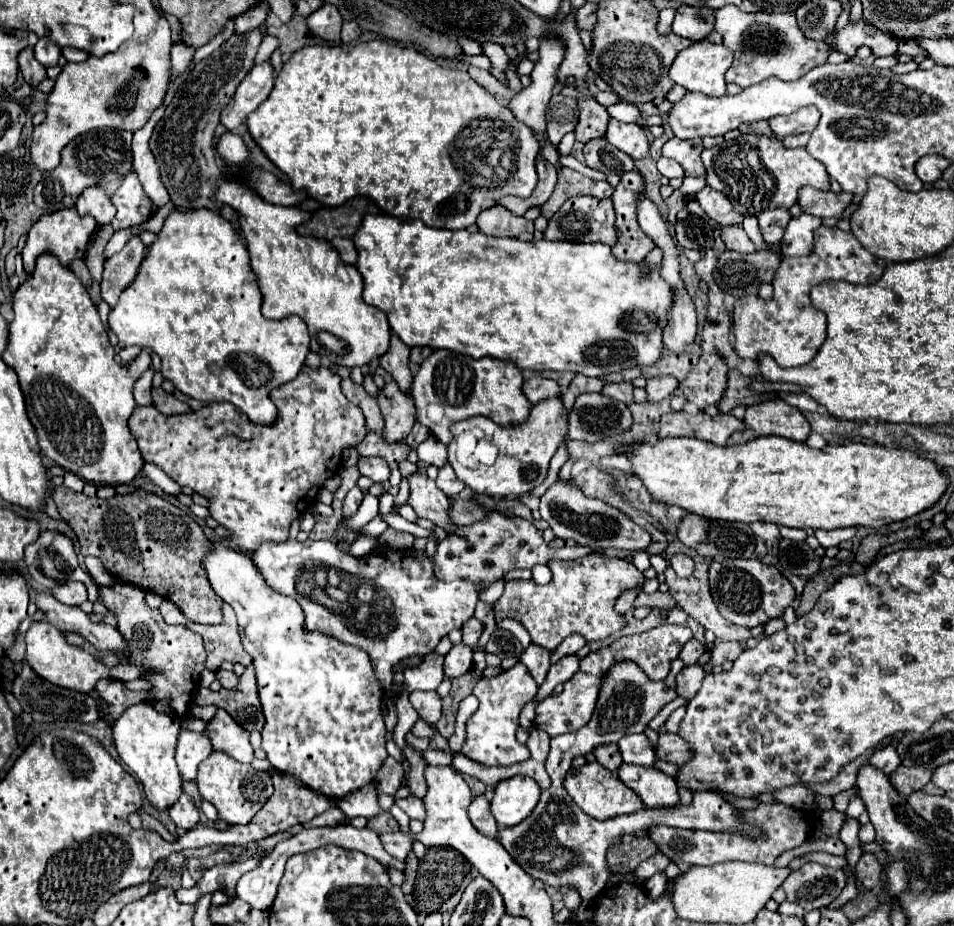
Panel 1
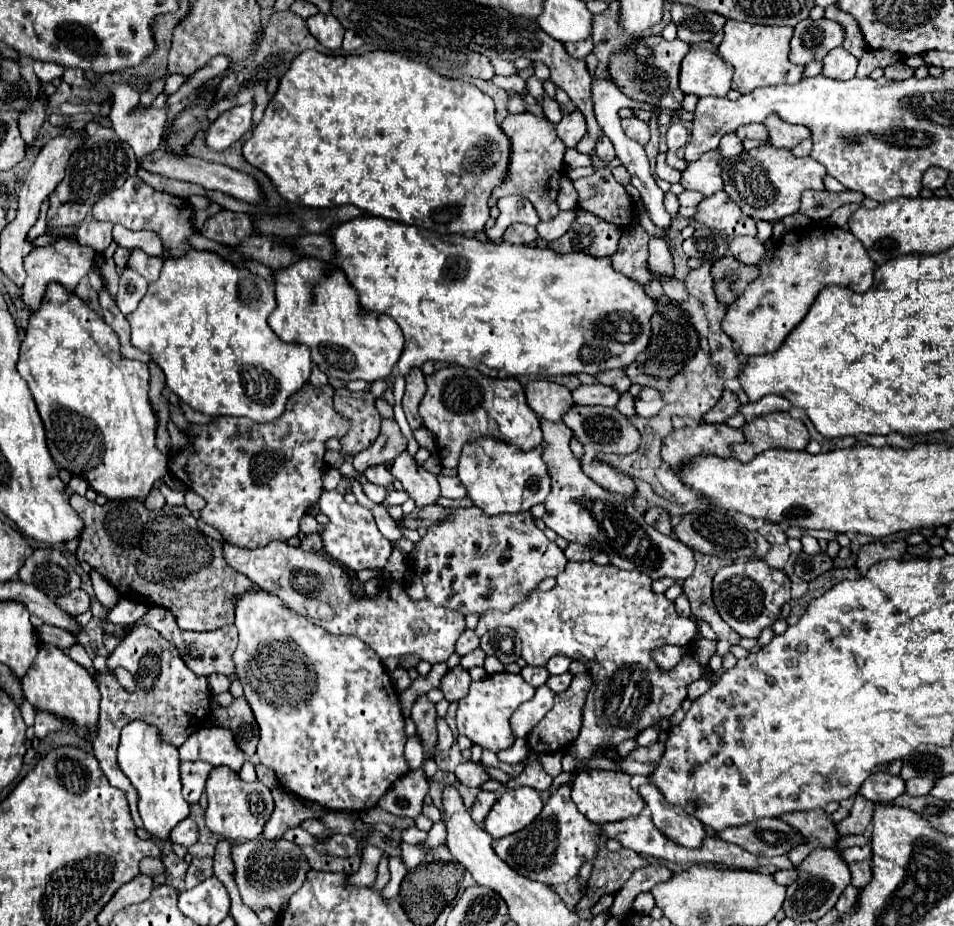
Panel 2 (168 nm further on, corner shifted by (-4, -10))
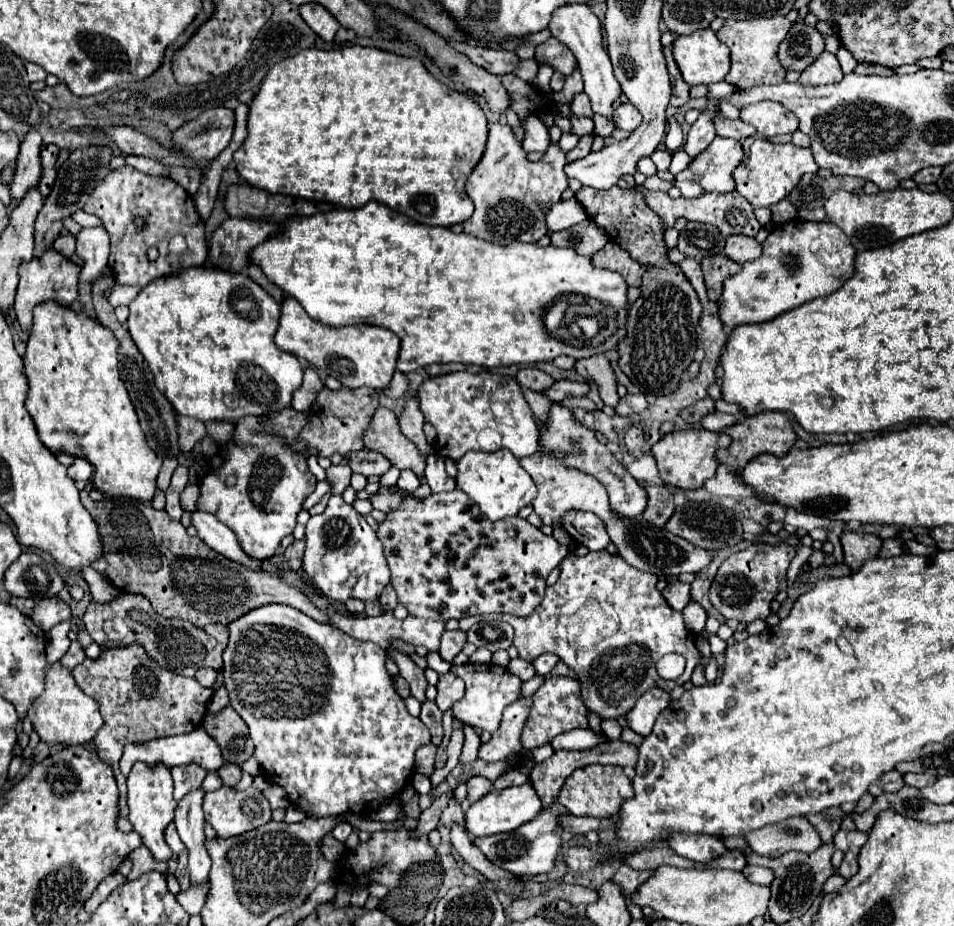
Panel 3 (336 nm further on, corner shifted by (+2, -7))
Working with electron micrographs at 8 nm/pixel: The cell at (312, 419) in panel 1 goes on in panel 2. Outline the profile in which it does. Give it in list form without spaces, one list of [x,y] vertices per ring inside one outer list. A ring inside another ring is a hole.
[[[304,386],[300,392],[296,392],[288,404],[286,404],[286,410],[280,418],[276,418],[274,422],[266,422],[266,424],[258,424],[258,422],[252,422],[250,418],[216,418],[214,422],[210,422],[208,426],[190,426],[188,430],[188,444],[182,448],[182,452],[188,454],[188,466],[184,468],[184,472],[174,472],[176,478],[180,478],[186,486],[190,488],[196,488],[196,493],[206,500],[206,506],[200,510],[200,518],[214,526],[216,530],[220,530],[220,534],[224,536],[224,540],[232,542],[232,544],[238,544],[242,548],[260,548],[260,546],[266,546],[274,540],[288,540],[292,536],[298,536],[300,532],[300,518],[318,502],[320,498],[320,492],[322,492],[322,474],[324,474],[324,442],[328,438],[342,438],[344,436],[344,430],[348,430],[348,422],[344,422],[344,418],[338,418],[338,414],[332,410],[332,386],[322,386],[322,388],[316,388],[316,386]]]

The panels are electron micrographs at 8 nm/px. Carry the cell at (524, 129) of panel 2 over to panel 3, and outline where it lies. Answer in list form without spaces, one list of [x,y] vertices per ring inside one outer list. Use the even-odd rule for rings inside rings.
[[[502,123],[490,125],[490,137],[484,157],[476,165],[476,169],[472,171],[466,183],[466,193],[476,207],[476,215],[472,215],[464,223],[466,233],[500,245],[508,245],[514,241],[536,243],[540,237],[548,233],[544,215],[538,211],[536,205],[540,203],[552,205],[560,201],[562,191],[568,187],[564,165],[566,165],[566,153],[558,147],[558,143],[550,143],[540,161],[530,161],[528,153],[522,149],[522,143],[516,139],[514,129],[510,125],[502,125]],[[500,183],[506,191],[506,227],[500,227]],[[484,219],[492,227],[484,227],[482,223]]]

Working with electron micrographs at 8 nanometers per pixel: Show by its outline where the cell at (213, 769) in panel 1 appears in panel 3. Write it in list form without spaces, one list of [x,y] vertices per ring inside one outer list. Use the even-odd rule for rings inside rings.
[[[226,763],[218,769],[217,773],[222,780],[222,787],[212,791],[212,793],[206,793],[206,797],[204,797],[204,817],[208,815],[206,823],[210,823],[222,839],[246,833],[246,831],[256,829],[256,827],[262,827],[272,819],[270,817],[270,813],[272,813],[270,805],[268,805],[266,797],[260,793],[269,786],[262,775],[253,779],[252,785],[257,789],[254,789],[254,791],[238,791],[235,787],[240,781],[240,767],[238,765]]]

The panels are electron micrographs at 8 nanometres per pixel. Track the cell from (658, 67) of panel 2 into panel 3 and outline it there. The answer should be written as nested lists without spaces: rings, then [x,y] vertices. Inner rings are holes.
[[[666,45],[664,47],[664,57],[666,57],[666,65],[668,65],[668,73],[670,73],[670,83],[672,83],[672,97],[670,97],[670,105],[674,107],[682,107],[688,103],[688,91],[690,87],[686,87],[680,71],[678,71],[678,65],[672,57],[672,45]]]

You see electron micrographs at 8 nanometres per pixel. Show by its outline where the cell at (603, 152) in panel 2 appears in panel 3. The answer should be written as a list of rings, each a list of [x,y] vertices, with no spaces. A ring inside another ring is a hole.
[[[594,115],[594,135],[596,137],[610,137],[612,131],[614,131],[614,127],[608,119],[604,119],[602,115]]]

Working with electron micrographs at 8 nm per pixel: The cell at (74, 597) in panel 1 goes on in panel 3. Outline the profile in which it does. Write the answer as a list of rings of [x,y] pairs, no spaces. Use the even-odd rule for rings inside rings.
[[[50,597],[50,599],[42,599],[40,603],[36,603],[32,621],[38,627],[42,627],[42,631],[48,633],[54,625],[58,625],[60,621],[66,621],[70,617],[72,617],[70,605],[58,597]]]

